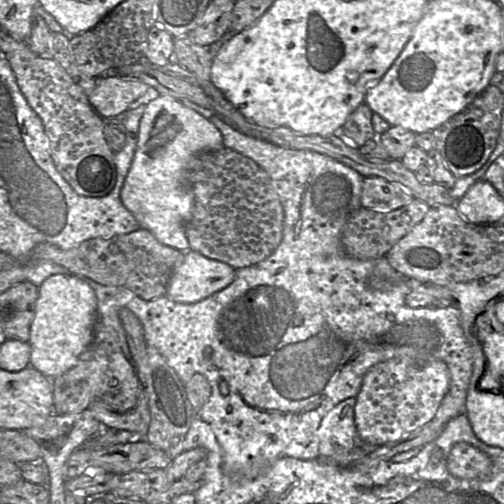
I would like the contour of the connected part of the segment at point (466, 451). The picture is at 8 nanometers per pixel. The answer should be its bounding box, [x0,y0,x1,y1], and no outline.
[447,442,492,480]

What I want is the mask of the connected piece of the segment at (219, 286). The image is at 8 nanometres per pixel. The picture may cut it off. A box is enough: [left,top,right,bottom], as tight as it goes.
[165,250,234,303]

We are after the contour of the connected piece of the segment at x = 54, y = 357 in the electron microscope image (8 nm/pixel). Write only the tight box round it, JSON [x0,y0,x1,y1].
[29,274,96,376]

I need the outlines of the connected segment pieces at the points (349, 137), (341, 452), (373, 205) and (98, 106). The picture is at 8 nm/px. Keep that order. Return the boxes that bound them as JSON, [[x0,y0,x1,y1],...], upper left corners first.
[[342,102,376,147],[318,397,377,467],[361,177,414,211],[87,76,149,119]]

